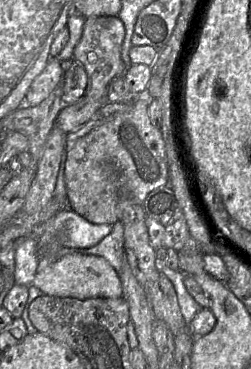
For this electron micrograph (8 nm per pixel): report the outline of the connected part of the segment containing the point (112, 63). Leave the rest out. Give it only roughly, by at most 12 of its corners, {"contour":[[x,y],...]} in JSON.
{"contour":[[118,16],[85,19],[74,59],[87,72],[85,96],[106,98],[126,71]]}

